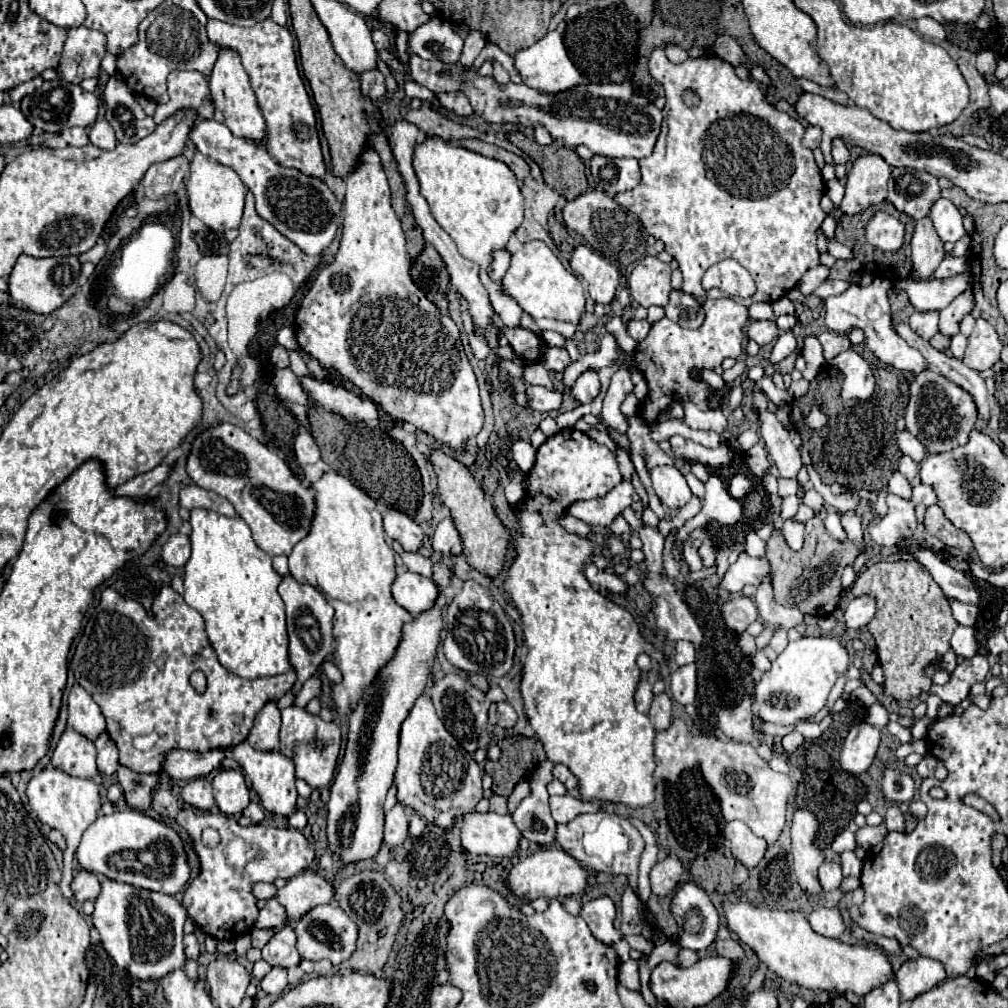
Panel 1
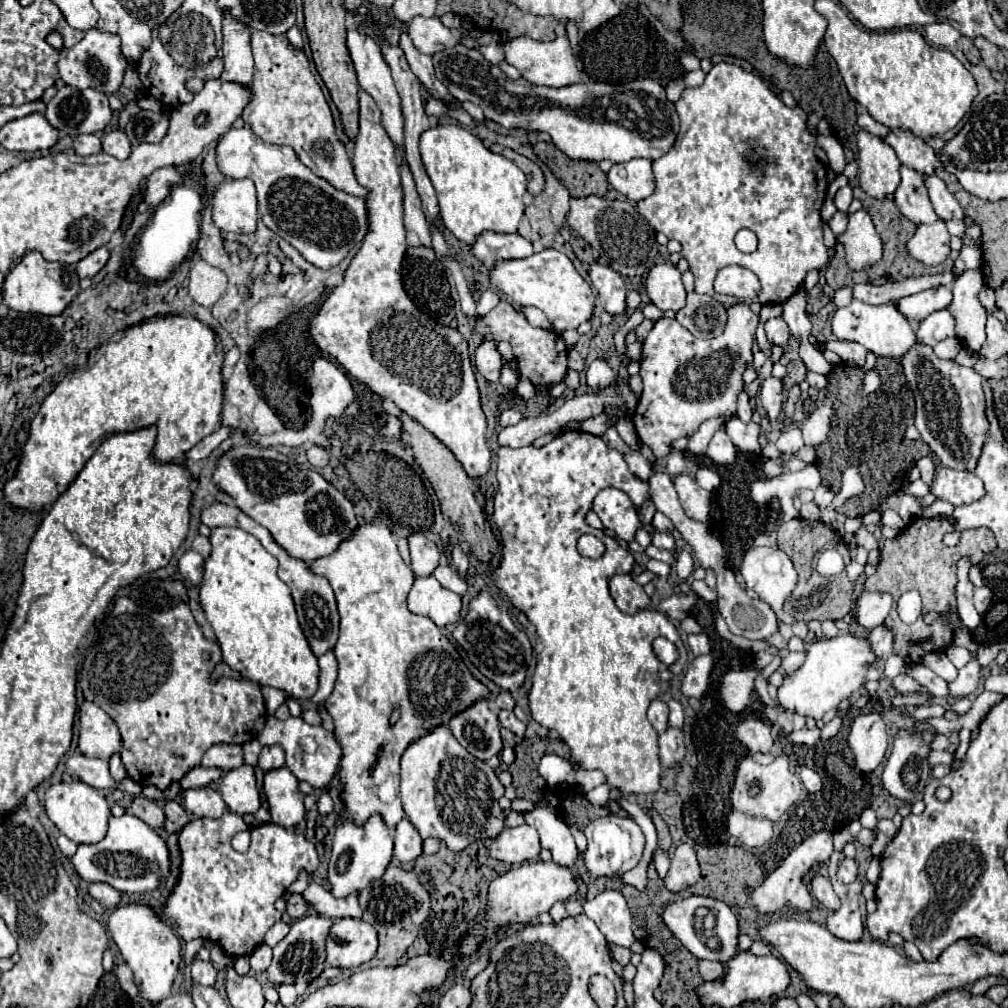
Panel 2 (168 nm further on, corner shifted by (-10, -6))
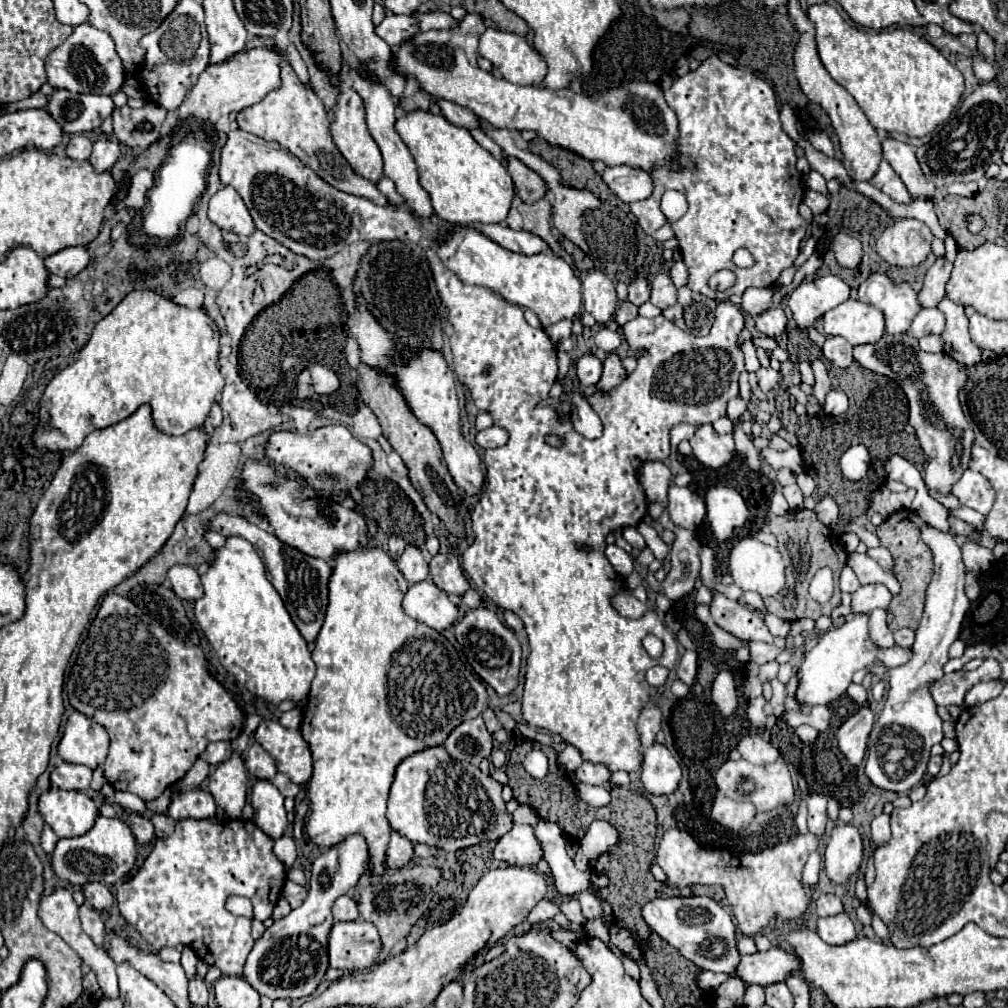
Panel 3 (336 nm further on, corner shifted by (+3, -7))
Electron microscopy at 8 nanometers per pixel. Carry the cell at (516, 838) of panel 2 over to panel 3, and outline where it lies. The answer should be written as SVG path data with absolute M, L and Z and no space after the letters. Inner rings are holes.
M514 822L514 826L510 828L510 832L504 834L496 842L496 846L494 846L494 858L502 860L502 862L508 862L508 864L514 864L514 866L534 866L542 858L542 848L540 848L538 840L534 838L532 826L522 826L522 824Z

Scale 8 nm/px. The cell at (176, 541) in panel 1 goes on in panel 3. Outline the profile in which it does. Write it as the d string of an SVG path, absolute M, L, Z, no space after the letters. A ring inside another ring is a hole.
M174 564L168 570L168 580L172 584L172 590L182 600L198 600L202 596L202 582L198 572L192 566L186 564Z

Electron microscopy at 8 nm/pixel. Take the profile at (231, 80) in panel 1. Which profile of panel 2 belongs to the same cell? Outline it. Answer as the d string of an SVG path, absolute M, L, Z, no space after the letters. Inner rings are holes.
M223 9L223 81L239 81L249 85L253 79L253 55L251 55L251 31L243 21L233 17L229 9Z

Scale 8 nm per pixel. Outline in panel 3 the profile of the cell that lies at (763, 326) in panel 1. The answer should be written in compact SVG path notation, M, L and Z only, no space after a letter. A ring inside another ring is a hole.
M774 308L774 310L766 310L758 316L756 320L756 330L764 336L780 336L786 328L786 314L782 308Z

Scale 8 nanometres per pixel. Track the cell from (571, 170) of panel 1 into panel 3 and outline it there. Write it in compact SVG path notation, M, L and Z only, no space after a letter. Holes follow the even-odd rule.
M534 138L528 144L528 150L540 158L544 158L548 164L552 164L560 172L560 182L568 188L578 188L578 190L590 190L594 192L596 198L606 200L608 196L608 186L602 182L600 174L594 172L592 162L584 160L570 150L550 146L542 138Z

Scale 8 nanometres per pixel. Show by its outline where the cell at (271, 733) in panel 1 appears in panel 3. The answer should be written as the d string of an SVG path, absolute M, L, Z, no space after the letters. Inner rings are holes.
M260 744L250 746L246 756L246 768L252 776L262 780L272 780L276 776L276 762Z

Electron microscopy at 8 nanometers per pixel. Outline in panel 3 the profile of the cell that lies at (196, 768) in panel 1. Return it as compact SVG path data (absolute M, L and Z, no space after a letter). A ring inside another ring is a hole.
M212 742L210 746L206 746L206 750L200 754L200 758L204 762L208 762L210 766L222 764L226 758L230 758L230 742Z

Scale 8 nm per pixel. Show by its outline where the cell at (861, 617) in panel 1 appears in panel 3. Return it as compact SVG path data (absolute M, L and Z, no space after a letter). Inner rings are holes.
M866 584L852 594L852 614L870 614L876 608L886 608L892 600L890 590L884 584Z

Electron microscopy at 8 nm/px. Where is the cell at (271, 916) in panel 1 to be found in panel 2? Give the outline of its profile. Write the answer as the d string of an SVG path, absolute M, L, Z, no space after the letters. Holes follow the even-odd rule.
M291 895L291 897L287 899L287 913L289 913L293 919L303 917L307 911L309 911L309 903L303 899L303 895Z

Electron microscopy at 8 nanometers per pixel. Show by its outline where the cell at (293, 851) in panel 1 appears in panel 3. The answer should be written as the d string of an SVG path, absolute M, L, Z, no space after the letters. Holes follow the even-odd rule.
M208 818L180 820L176 822L176 830L172 836L156 840L152 854L144 860L138 874L128 882L124 882L122 886L118 886L116 900L120 914L154 948L186 944L194 948L198 958L208 966L218 966L226 976L242 976L246 956L254 946L250 936L250 920L230 914L226 910L226 900L232 894L246 896L254 906L256 920L264 922L272 916L274 904L286 882L286 868L272 852L272 846L274 840L250 820L226 820L226 822L212 822Z

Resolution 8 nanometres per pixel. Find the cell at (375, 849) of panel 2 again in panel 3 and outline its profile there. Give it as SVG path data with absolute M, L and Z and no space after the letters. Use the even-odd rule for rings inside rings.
M352 834L352 836L346 836L342 842L330 846L326 852L322 852L314 864L312 864L312 878L310 878L310 892L308 892L308 898L302 902L302 906L298 906L296 910L292 910L286 918L274 922L266 932L264 936L254 944L252 952L248 954L248 960L246 960L246 966L244 966L244 978L252 984L252 988L256 988L260 994L268 996L268 998L302 998L302 996L310 996L320 980L324 978L326 974L326 968L328 968L328 952L326 952L326 946L328 946L328 932L334 924L334 918L332 918L332 904L338 896L350 892L362 874L368 872L368 844L366 844L366 838L362 838L362 834Z

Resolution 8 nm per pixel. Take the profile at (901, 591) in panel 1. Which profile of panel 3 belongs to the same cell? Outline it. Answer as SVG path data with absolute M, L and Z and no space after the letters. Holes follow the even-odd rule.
M900 510L892 516L888 516L878 528L876 528L876 536L880 540L880 544L884 548L890 550L892 558L894 558L894 576L900 582L902 590L898 596L892 598L888 610L894 614L892 622L890 622L890 630L896 632L900 628L918 628L918 622L922 618L922 608L924 608L924 592L930 584L930 578L934 574L934 564L932 564L932 550L926 546L926 542L922 542L922 536L918 534L918 530L924 526L922 518L912 512L912 510Z

